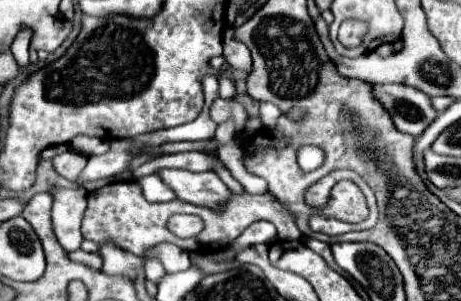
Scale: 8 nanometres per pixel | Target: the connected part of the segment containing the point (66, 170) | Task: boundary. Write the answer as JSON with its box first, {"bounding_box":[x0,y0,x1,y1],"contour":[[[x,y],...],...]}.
{"bounding_box":[52,149,88,181],"contour":[[[68,149],[66,153],[56,155],[52,161],[54,161],[54,169],[56,169],[62,177],[66,177],[66,179],[70,179],[70,181],[76,181],[76,179],[80,177],[80,173],[84,171],[86,163],[88,163],[88,157],[82,155],[82,153],[76,153],[76,151],[72,151],[72,149]]]}

